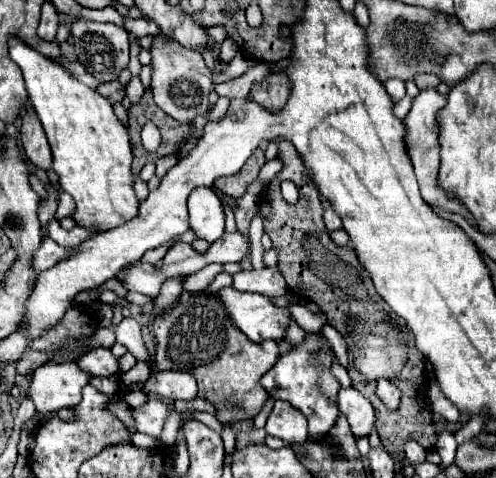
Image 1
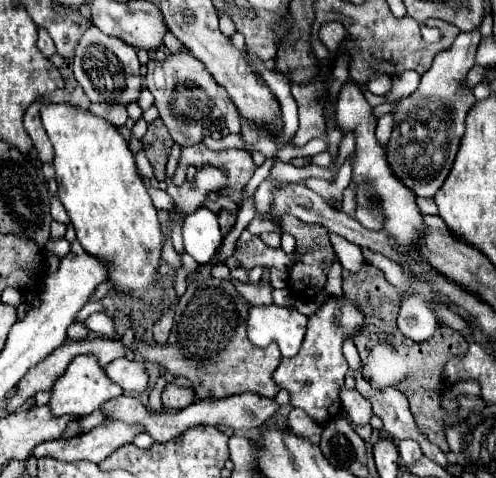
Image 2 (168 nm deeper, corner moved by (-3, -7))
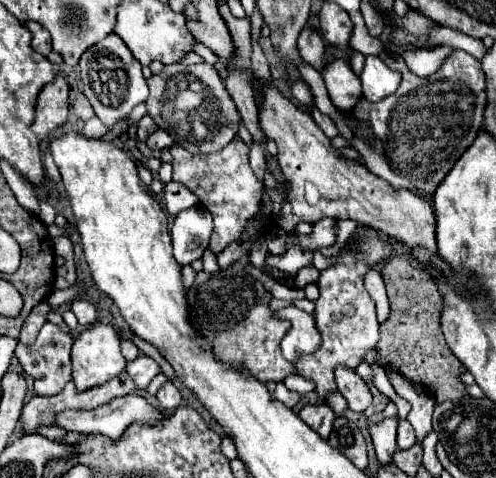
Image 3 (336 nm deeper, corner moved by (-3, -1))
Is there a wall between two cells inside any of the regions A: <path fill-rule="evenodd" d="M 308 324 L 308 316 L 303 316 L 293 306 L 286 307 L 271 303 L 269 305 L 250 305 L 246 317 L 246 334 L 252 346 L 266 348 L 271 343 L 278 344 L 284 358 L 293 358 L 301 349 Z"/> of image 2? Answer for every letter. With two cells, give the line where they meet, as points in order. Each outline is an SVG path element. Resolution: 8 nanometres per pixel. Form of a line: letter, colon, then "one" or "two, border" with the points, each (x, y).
A: one

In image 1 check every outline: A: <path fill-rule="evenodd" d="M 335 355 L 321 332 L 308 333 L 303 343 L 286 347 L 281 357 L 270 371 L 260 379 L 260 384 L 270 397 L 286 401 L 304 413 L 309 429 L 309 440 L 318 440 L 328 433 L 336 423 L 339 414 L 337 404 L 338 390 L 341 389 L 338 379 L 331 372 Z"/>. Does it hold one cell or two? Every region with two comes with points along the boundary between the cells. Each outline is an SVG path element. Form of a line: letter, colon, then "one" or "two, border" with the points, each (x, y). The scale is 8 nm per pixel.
A: one

